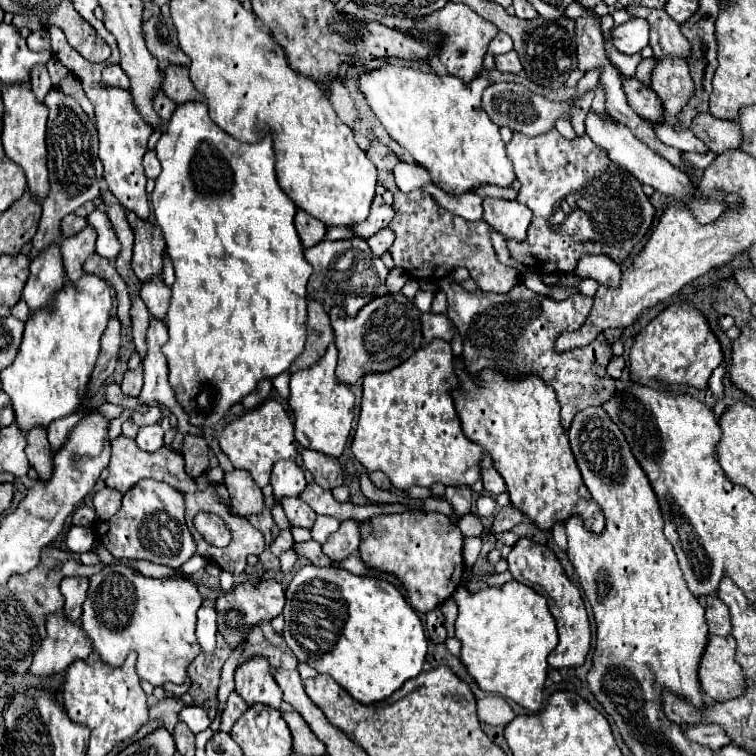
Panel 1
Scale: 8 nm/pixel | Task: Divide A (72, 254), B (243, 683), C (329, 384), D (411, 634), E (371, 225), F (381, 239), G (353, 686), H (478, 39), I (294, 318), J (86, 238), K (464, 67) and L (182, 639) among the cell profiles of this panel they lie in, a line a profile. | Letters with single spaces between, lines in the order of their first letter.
A J
B
C
D G
E
F
H K
I
L

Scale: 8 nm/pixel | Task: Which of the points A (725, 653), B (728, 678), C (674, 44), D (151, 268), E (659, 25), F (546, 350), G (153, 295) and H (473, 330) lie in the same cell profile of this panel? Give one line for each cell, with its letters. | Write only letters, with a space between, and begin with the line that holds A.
A B
C E
D
F H
G

